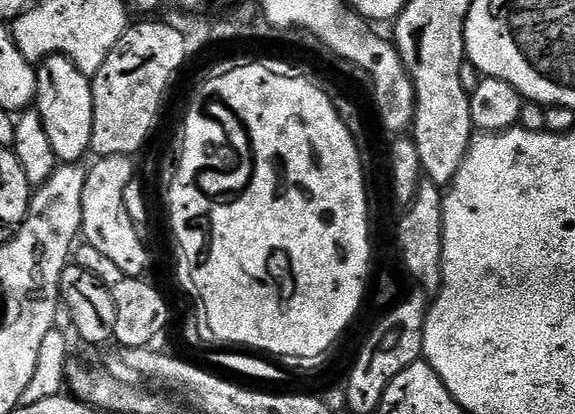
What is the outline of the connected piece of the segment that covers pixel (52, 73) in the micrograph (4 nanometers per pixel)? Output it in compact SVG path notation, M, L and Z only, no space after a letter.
M66 55L48 56L47 59L43 60L38 74L40 77L38 110L46 125L46 137L50 137L50 145L54 148L56 158L61 164L80 163L83 160L83 155L87 156L91 152L92 138L94 137L96 102L92 96L92 80L89 76L84 75L80 66Z

